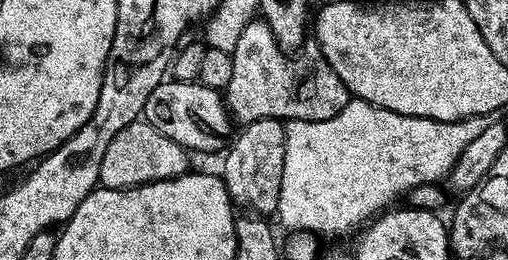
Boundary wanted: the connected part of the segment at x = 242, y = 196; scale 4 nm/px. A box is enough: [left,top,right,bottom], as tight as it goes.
[221,117,286,215]

